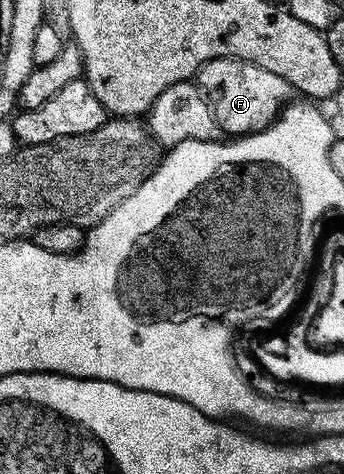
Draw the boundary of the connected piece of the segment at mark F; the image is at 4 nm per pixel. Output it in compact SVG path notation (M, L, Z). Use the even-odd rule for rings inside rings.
M211 59L208 63L201 65L194 76L194 82L207 99L217 128L223 134L225 131L225 136L228 137L251 135L255 131L263 130L280 114L282 108L289 102L288 94L293 94L294 91L291 84L283 80L282 77L242 59Z

